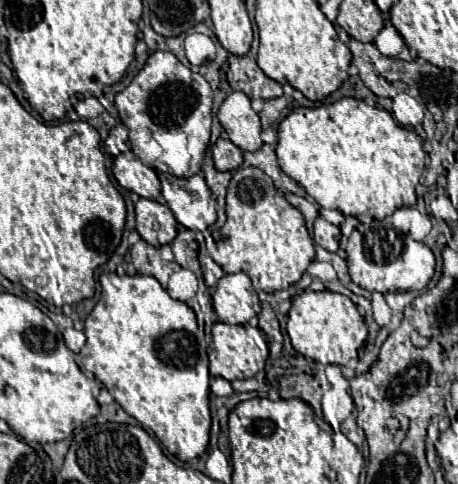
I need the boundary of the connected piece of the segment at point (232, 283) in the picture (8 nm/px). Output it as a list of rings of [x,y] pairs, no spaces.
[[[245,273],[223,275],[213,295],[213,307],[221,323],[249,323],[261,311],[259,297]]]

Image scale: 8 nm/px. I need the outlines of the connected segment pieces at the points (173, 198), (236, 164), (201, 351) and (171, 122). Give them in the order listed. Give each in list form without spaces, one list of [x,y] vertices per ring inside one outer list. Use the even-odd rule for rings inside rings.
[[[159,173],[159,180],[165,203],[183,227],[191,231],[205,231],[217,221],[217,203],[201,175],[181,179],[171,173]]]
[[[219,137],[217,143],[211,147],[213,151],[213,159],[215,159],[215,167],[217,171],[237,171],[243,163],[243,151],[233,145],[229,139]]]
[[[101,273],[99,275],[99,283],[101,283],[101,299],[99,303],[93,307],[93,311],[89,313],[89,317],[85,319],[85,337],[87,337],[87,343],[85,347],[81,349],[78,354],[78,359],[80,359],[81,364],[84,369],[91,371],[105,387],[107,391],[115,397],[115,401],[131,415],[135,417],[145,429],[153,431],[155,437],[167,447],[167,451],[171,455],[175,455],[179,461],[191,461],[195,457],[201,457],[205,451],[207,451],[207,443],[209,443],[209,434],[211,427],[211,413],[210,413],[210,399],[209,399],[209,361],[207,361],[207,345],[203,339],[197,337],[199,333],[199,327],[197,327],[197,319],[195,319],[195,313],[193,309],[183,303],[183,301],[177,301],[173,299],[163,287],[161,283],[153,277],[153,275],[123,275],[119,277],[117,273]]]
[[[155,51],[149,55],[145,67],[137,73],[137,77],[131,81],[131,85],[117,93],[115,107],[119,111],[119,119],[129,129],[131,149],[143,163],[151,163],[157,171],[169,171],[167,165],[163,165],[155,153],[153,153],[153,133],[163,129],[177,129],[181,133],[187,133],[189,141],[189,175],[199,173],[203,165],[203,155],[209,145],[211,135],[211,107],[213,107],[213,93],[209,83],[189,67],[185,67],[173,53],[169,51]]]

